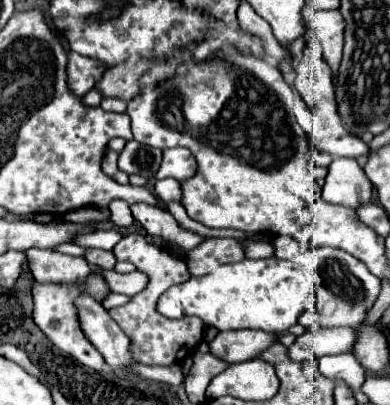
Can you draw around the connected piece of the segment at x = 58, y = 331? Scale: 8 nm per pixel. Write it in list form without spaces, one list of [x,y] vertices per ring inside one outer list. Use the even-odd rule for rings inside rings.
[[[35,282],[33,284],[33,302],[35,302],[33,320],[59,350],[67,352],[77,362],[93,370],[101,370],[105,366],[105,360],[101,358],[101,354],[97,354],[97,350],[93,350],[93,344],[85,338],[85,334],[81,334],[81,328],[77,328],[77,310],[73,306],[73,298],[77,296],[77,292],[79,292],[77,288],[65,288],[65,286],[53,286],[53,284],[39,286]]]

